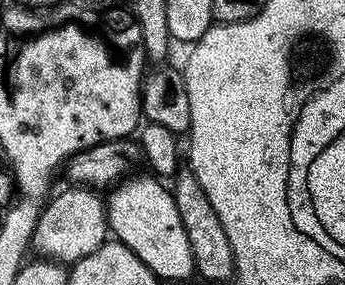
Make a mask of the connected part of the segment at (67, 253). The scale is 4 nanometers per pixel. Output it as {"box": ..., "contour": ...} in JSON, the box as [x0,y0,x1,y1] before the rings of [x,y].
{"box":[31,185,109,264],"contour":[[[72,185],[71,190],[63,190],[55,199],[44,205],[43,211],[39,214],[37,228],[31,237],[31,244],[34,253],[47,260],[58,260],[63,264],[74,264],[80,262],[85,256],[97,252],[97,248],[102,246],[109,238],[109,227],[107,224],[107,208],[102,197],[98,198],[94,189],[85,186]]]}

